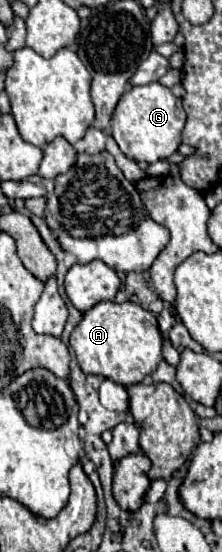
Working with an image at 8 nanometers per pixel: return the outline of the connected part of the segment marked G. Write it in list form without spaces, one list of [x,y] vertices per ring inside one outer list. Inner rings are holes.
[[[148,83],[132,87],[120,97],[110,127],[112,127],[112,137],[116,139],[120,151],[128,159],[156,163],[158,159],[166,159],[178,151],[178,145],[182,143],[180,137],[184,123],[186,123],[186,113],[182,109],[180,99],[176,99],[168,87],[160,83]]]

